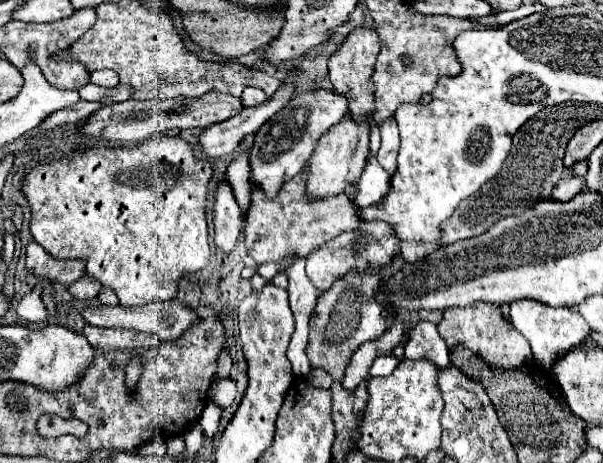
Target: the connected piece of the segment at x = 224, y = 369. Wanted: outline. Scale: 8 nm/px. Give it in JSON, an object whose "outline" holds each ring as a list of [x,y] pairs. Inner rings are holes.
{"outline":[[[226,348],[222,354],[220,354],[220,362],[218,362],[218,370],[216,370],[216,378],[222,378],[222,376],[228,376],[230,374],[230,368],[232,368],[232,360],[230,360],[230,350]]]}

